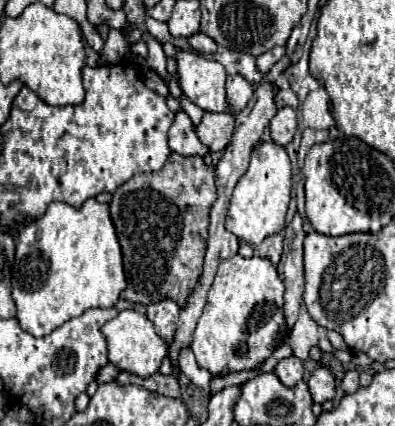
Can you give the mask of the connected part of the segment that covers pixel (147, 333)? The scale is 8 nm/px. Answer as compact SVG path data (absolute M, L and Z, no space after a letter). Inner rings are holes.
M122 310L114 320L106 322L102 330L108 340L108 360L120 370L146 378L156 374L160 370L162 360L168 356L168 344L154 332L152 322L136 310Z

